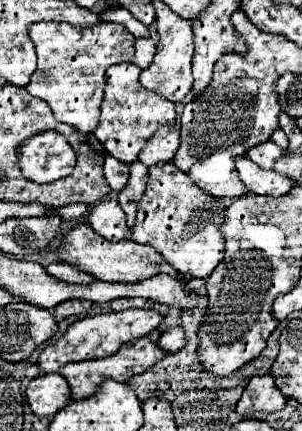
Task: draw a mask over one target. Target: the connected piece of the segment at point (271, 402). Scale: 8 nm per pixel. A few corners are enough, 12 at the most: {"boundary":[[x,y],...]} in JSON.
{"boundary":[[270,374],[254,376],[236,412],[276,412],[286,398]]}

